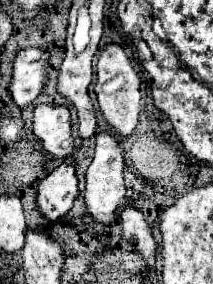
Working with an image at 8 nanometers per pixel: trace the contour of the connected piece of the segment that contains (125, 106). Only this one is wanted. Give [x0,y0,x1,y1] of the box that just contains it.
[95,42,141,140]

